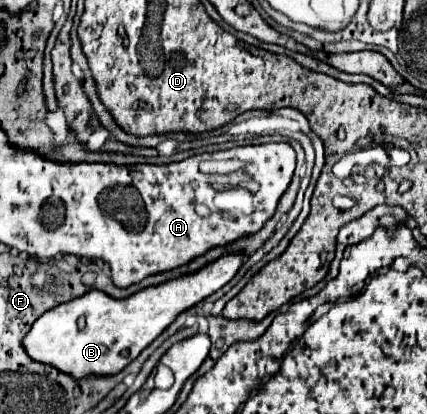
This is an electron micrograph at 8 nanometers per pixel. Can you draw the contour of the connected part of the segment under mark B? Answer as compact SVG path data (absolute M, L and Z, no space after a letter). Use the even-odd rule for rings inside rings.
M243 253L225 255L193 275L185 275L157 287L147 287L121 301L103 295L101 291L89 291L83 297L61 303L43 313L23 337L23 349L33 361L51 365L55 369L59 369L61 359L61 371L75 379L89 375L115 375L123 371L147 345L151 345L179 313L191 309L229 283L243 261ZM79 317L87 319L87 327L83 331L77 329Z

